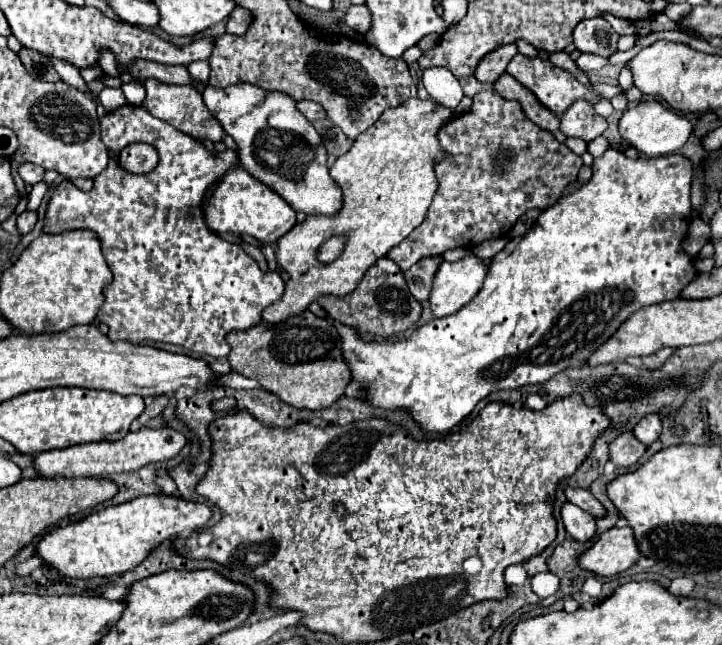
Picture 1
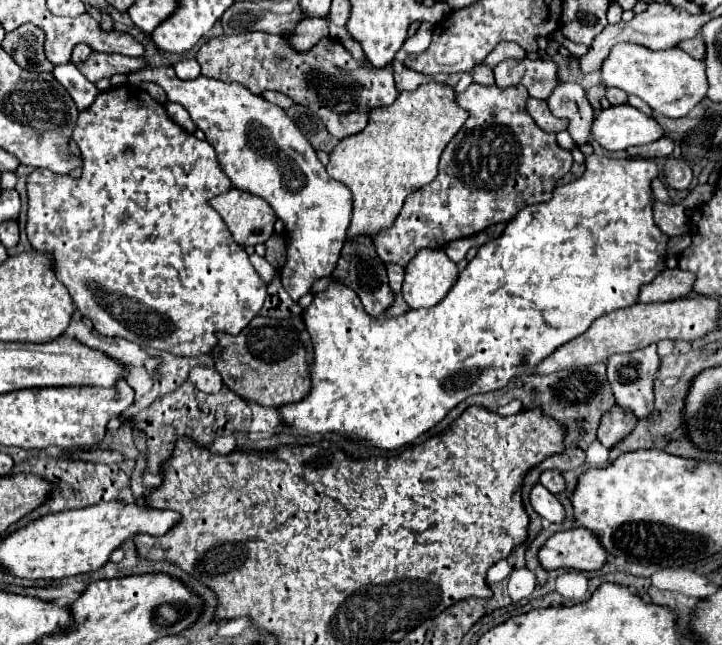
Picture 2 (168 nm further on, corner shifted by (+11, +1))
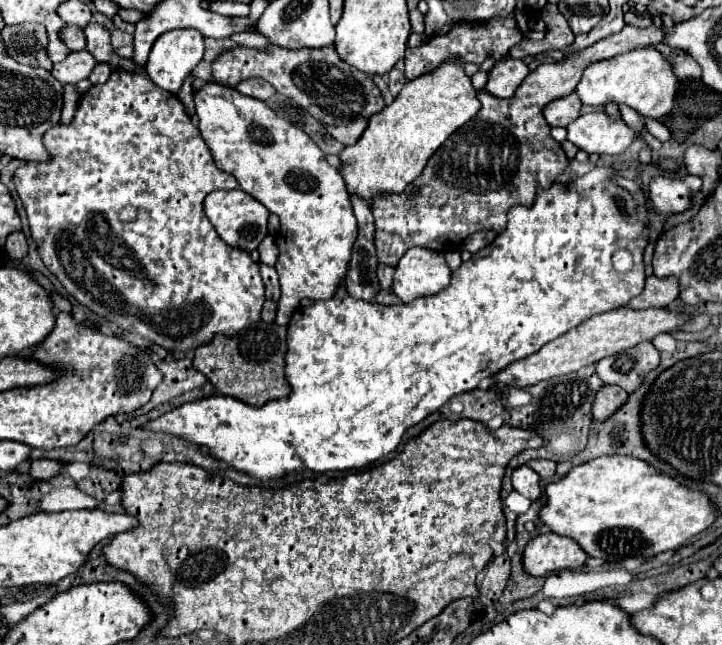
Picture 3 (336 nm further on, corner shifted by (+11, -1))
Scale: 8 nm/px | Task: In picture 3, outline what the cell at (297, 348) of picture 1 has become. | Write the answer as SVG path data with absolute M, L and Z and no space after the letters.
M257 321L233 337L215 335L209 343L197 347L193 365L203 375L207 375L217 393L261 407L267 401L281 399L291 393L291 385L285 377L285 355L287 355L287 327L281 327L275 321L273 323Z

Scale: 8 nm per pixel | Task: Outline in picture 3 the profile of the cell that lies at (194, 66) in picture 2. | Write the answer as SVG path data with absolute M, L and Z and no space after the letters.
M189 75L189 77L183 81L183 85L181 85L179 93L177 93L177 97L179 97L179 99L181 99L181 103L185 105L185 109L187 109L189 117L193 117L193 115L195 115L195 105L193 105L193 81L195 81L195 77L193 77L193 75Z

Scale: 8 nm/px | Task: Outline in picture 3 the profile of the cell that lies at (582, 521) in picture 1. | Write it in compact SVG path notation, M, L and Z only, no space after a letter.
M519 467L511 475L513 487L517 493L527 497L529 501L537 501L541 497L541 485L539 485L539 475L531 471L531 467Z

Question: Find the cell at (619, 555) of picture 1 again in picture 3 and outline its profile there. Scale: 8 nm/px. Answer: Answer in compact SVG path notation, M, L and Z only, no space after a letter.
M541 533L531 539L523 553L523 567L529 575L545 577L561 569L581 569L589 555L575 543L555 533Z

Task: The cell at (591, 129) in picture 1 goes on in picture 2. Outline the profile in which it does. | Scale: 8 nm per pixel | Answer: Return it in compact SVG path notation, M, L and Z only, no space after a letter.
M559 81L557 89L553 89L551 97L547 99L549 109L555 117L569 119L569 133L577 147L589 141L591 123L593 123L593 109L585 97L585 91L577 83Z

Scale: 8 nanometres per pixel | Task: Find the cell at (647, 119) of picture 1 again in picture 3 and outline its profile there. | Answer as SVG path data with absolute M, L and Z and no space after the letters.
M605 111L581 115L567 127L567 139L587 153L623 153L635 139L645 141L651 149L659 149L661 141L647 131L629 127L623 117L611 117Z

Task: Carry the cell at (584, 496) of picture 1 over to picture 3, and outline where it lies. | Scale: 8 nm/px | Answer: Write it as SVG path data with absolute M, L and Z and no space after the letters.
M539 459L539 461L533 461L529 463L529 467L543 479L551 479L555 475L555 467L557 463L555 461L545 461L545 459Z

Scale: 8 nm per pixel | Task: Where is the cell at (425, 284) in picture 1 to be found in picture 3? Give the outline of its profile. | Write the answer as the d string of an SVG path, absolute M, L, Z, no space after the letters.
M379 263L379 267L377 267L377 277L379 277L379 283L381 283L383 289L391 289L391 285L393 285L393 275L395 275L395 267L385 265L385 263Z

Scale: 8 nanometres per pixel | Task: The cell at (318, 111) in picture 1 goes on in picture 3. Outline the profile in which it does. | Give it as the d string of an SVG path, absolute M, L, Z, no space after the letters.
M247 79L247 81L241 81L241 83L237 85L237 91L243 93L243 95L261 99L261 101L265 101L265 99L269 99L269 97L273 97L273 95L277 93L277 91L275 91L267 81L263 81L263 79Z

